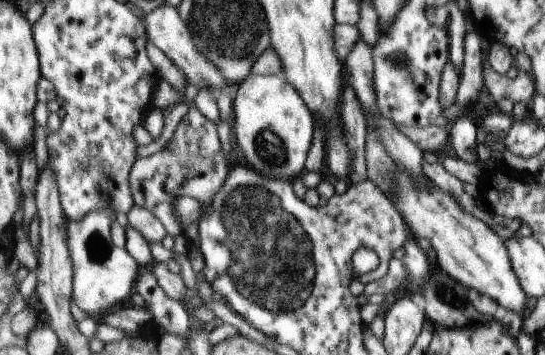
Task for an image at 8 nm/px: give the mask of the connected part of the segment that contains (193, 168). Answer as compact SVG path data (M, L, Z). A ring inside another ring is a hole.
M193 103L178 124L170 139L170 145L151 156L138 158L134 163L130 175L132 195L136 204L150 209L164 223L171 237L182 235L188 241L184 225L180 217L176 217L174 209L176 197L190 195L200 201L204 211L206 207L212 205L216 193L224 187L231 171L231 164L232 162L228 161L228 154L224 155L222 151L216 123L208 119Z

